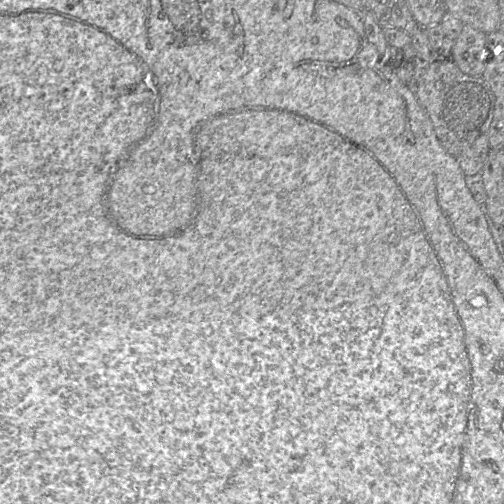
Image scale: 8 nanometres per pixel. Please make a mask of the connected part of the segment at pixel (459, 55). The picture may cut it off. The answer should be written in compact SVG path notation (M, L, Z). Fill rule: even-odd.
M464 24L451 53L452 59L464 73L483 74L492 56L487 45L487 36L487 33Z

